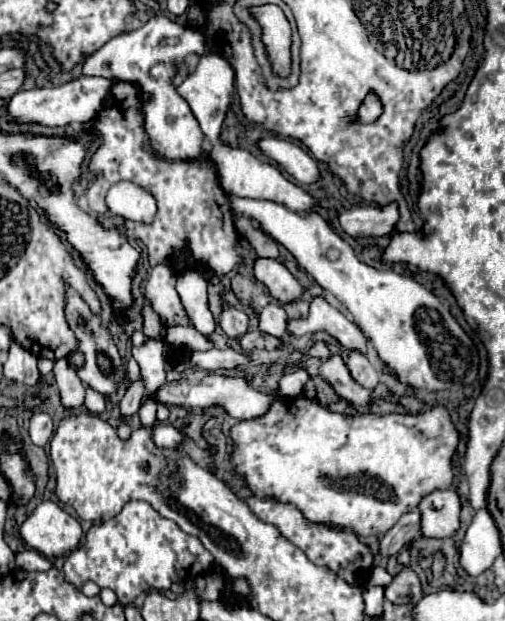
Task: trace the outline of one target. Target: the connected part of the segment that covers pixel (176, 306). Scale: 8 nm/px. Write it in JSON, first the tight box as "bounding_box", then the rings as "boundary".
{"bounding_box":[146,265,188,325],"boundary":[[[156,265],[146,283],[146,297],[152,301],[152,307],[164,325],[186,325],[188,317],[174,285],[176,275],[172,275],[166,265]]]}

